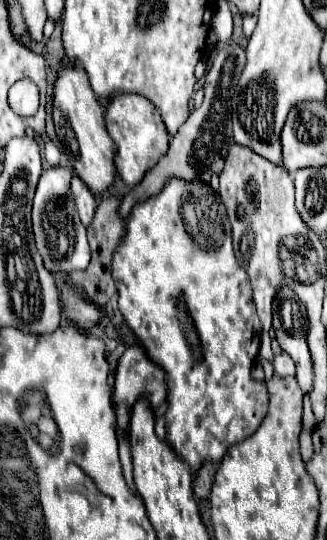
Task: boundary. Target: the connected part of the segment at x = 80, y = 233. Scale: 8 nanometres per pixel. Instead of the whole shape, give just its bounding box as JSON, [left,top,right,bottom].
[32,166,90,272]

